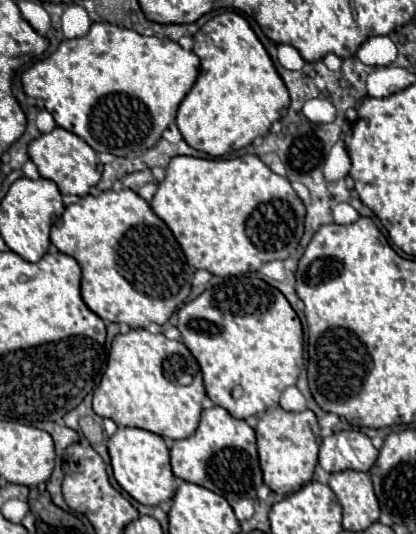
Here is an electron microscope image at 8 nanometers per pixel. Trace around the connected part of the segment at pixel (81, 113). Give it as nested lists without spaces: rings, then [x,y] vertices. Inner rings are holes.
[[[92,23],[84,37],[62,41],[50,57],[26,69],[22,75],[22,87],[24,93],[34,97],[36,105],[48,111],[60,127],[82,137],[94,151],[110,151],[118,157],[136,157],[154,147],[162,137],[162,131],[174,123],[178,105],[192,89],[198,73],[200,59],[168,37],[146,37],[112,23]]]

